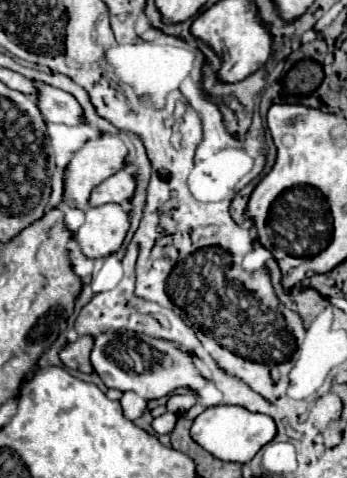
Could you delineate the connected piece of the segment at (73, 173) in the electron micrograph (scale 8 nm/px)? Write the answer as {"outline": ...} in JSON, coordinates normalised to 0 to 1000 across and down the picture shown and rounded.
{"outline":[[[291,282],[280,291],[256,291],[210,324],[210,333],[193,349],[193,362],[187,362],[187,374],[182,374],[182,387],[187,387],[187,416],[182,421],[187,421],[187,429],[216,433],[216,437],[245,437],[262,395],[280,383],[303,379],[314,366],[337,362],[354,349],[354,333],[366,328],[366,320],[372,320],[366,303],[337,282]]]}

